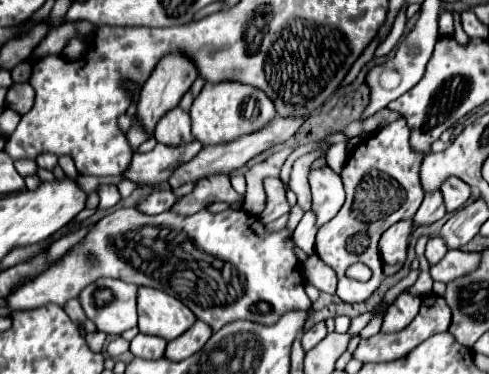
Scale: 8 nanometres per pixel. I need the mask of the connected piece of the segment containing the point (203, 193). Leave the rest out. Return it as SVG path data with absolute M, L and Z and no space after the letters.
M217 173L211 177L203 177L191 195L185 195L177 201L173 211L181 213L181 215L191 215L199 209L205 209L209 203L215 203L215 201L235 203L237 199L243 199L243 197L233 191L233 187L229 183L229 175Z

